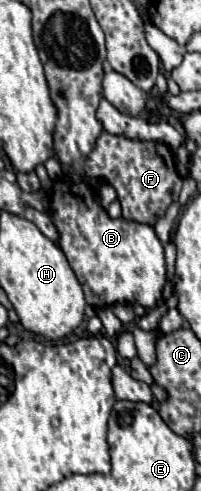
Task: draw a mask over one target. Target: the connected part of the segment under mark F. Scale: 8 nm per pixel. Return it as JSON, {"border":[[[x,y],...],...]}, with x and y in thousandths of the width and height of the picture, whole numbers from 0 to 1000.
{"border":[[[512,269],[483,297],[423,326],[423,354],[453,363],[522,363],[572,387],[612,420],[612,444],[761,456],[821,436],[841,415],[900,387],[900,358],[871,338],[871,318],[821,293],[622,285]]]}

